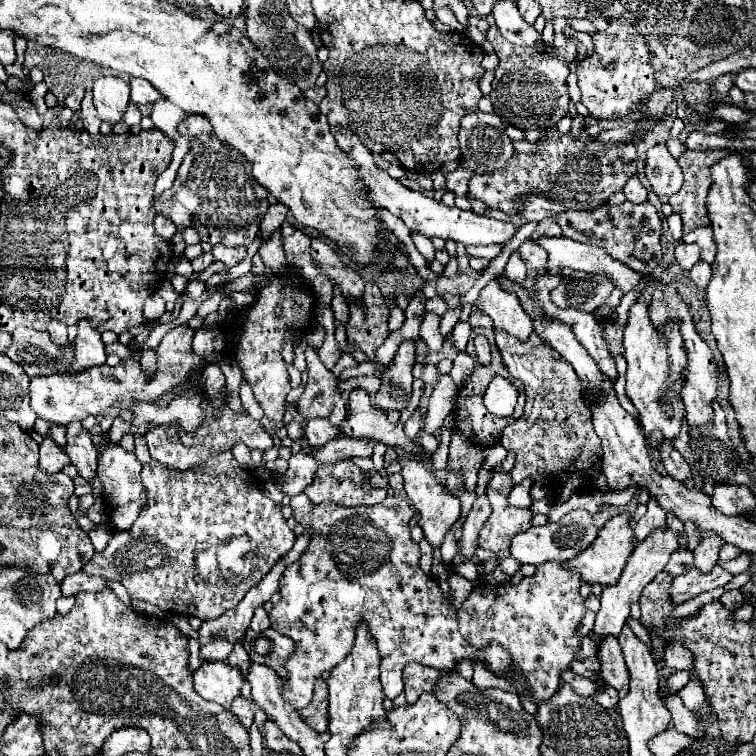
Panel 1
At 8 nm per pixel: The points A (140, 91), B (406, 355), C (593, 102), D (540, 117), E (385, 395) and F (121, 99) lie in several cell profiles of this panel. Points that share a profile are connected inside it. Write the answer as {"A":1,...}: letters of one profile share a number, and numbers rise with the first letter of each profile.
{"A":1,"B":2,"C":3,"D":4,"E":2,"F":5}

